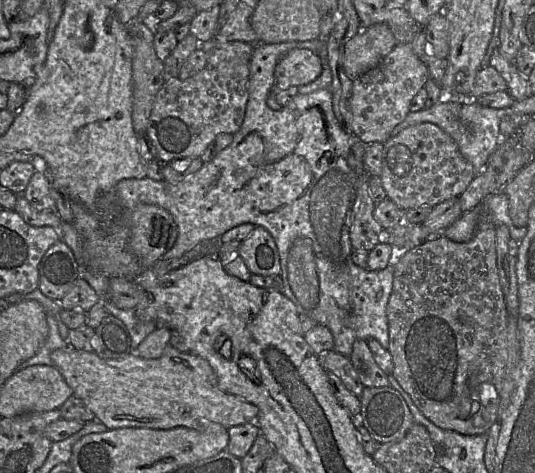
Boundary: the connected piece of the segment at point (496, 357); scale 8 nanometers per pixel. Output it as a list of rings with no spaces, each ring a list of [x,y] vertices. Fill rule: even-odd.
[[[481,218],[480,224],[469,241],[456,242],[444,235],[439,236],[435,239],[427,240],[409,250],[396,253],[393,265],[393,290],[387,306],[389,326],[388,351],[392,356],[394,364],[392,376],[410,395],[422,414],[436,426],[445,430],[455,431],[462,435],[474,436],[487,433],[498,420],[499,397],[504,380],[506,379],[506,365],[508,360],[508,312],[497,267],[496,226],[492,221],[483,221],[483,218]]]

